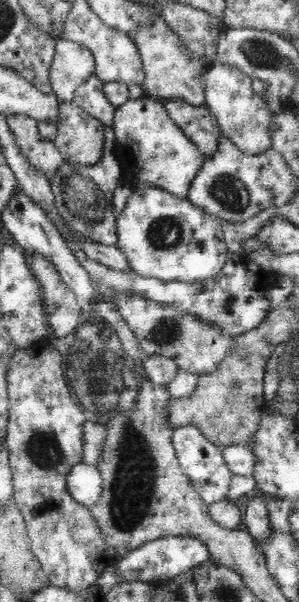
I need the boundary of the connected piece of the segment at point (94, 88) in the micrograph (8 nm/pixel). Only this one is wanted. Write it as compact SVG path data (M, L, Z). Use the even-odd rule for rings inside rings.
M92 75L75 89L73 102L105 126L111 126L117 107L108 101L103 87L104 82Z

